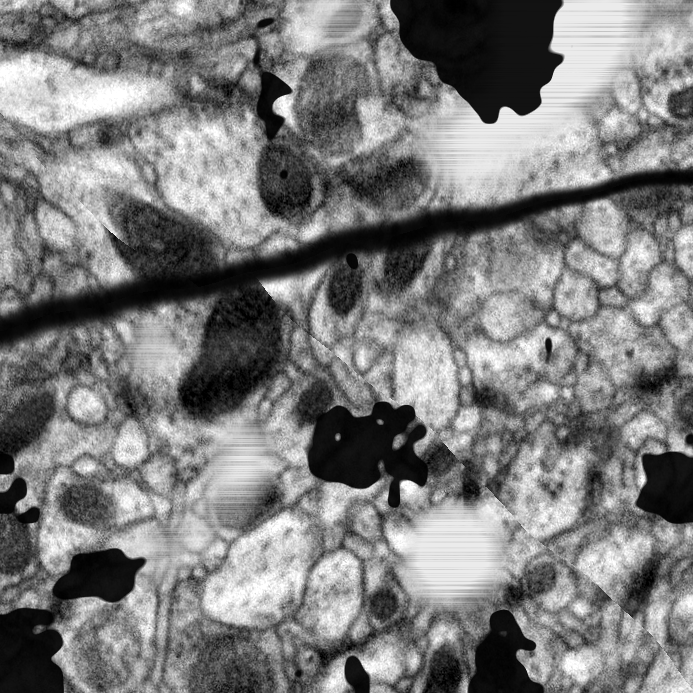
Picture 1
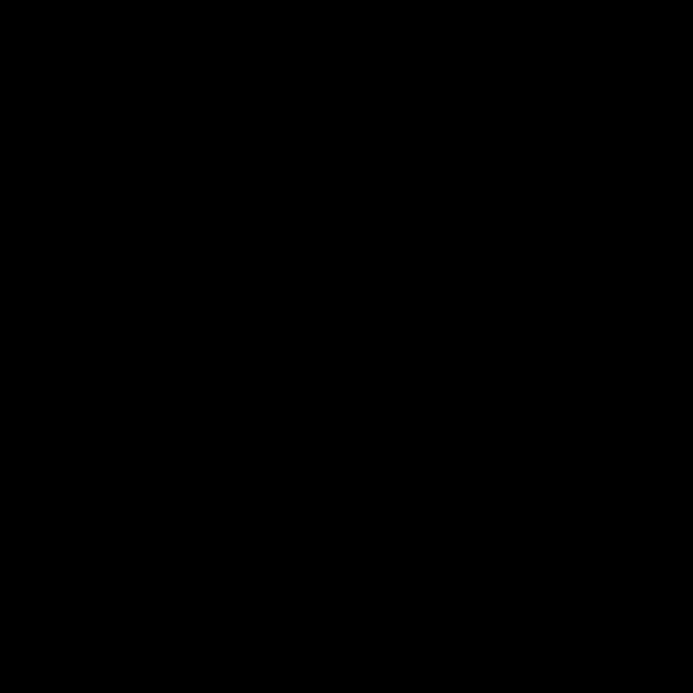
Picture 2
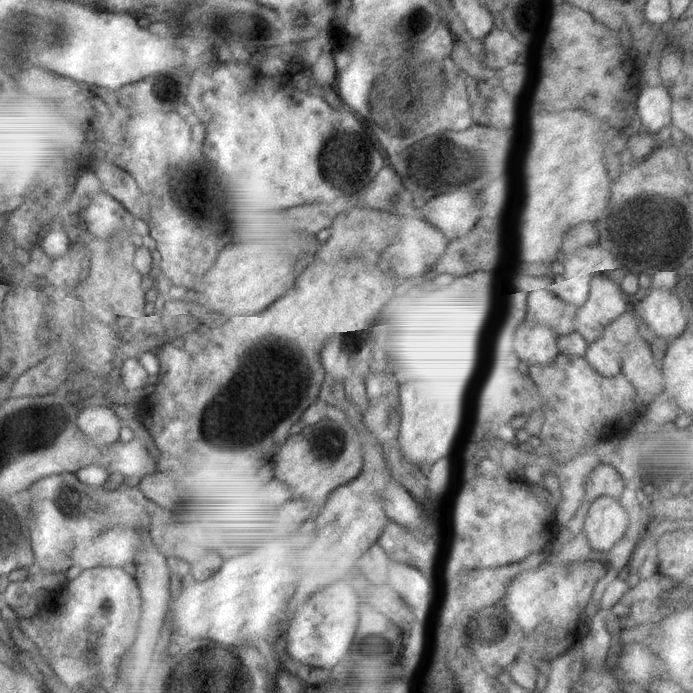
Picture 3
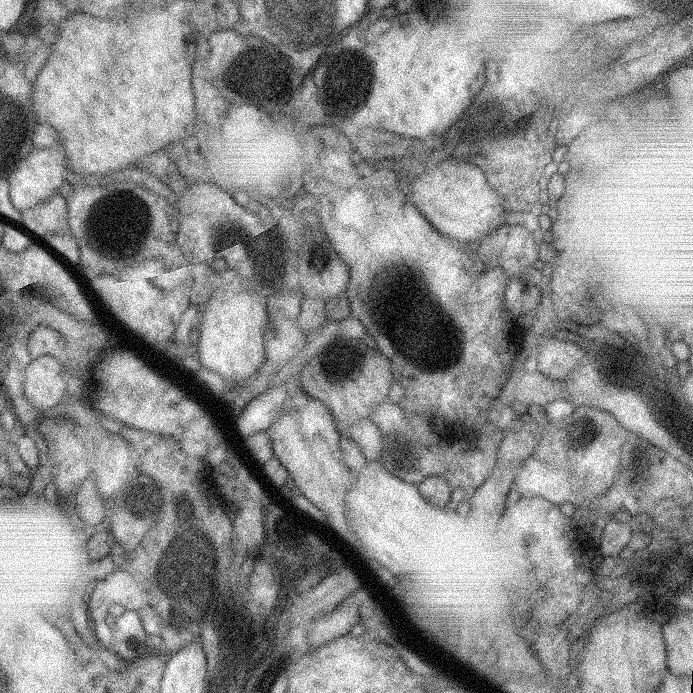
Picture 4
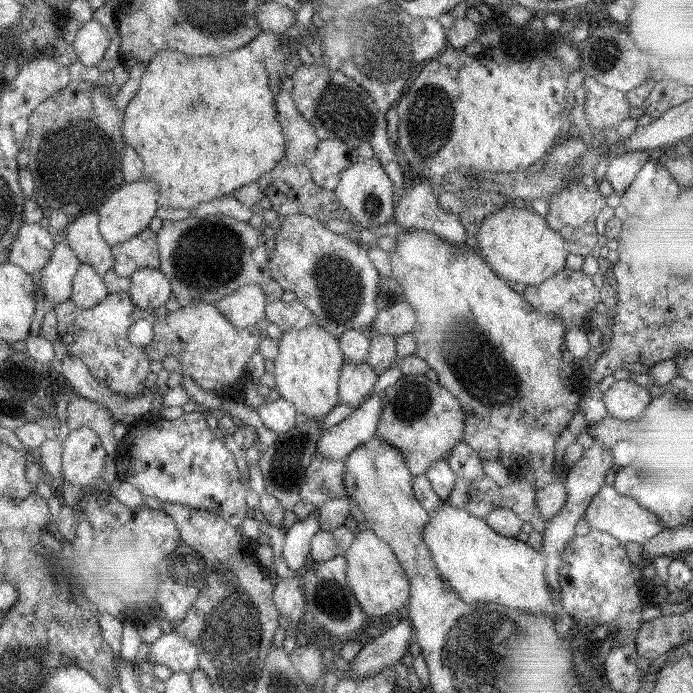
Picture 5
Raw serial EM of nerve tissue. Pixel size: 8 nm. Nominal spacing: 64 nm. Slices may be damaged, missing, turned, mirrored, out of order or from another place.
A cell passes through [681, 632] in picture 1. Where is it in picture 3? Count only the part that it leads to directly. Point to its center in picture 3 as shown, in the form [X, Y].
[640, 666]

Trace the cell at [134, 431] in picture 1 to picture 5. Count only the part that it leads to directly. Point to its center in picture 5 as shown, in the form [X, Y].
[611, 430]

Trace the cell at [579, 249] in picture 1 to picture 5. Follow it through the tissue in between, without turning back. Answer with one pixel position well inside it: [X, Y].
[142, 251]

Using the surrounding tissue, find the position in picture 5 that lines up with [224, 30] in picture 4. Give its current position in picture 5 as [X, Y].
[306, 66]

